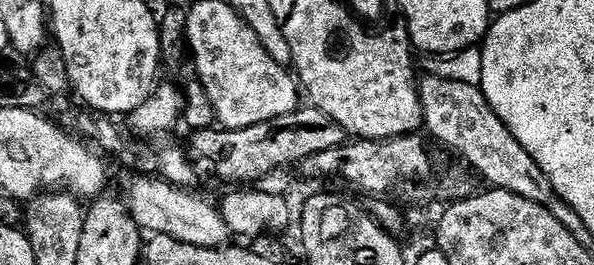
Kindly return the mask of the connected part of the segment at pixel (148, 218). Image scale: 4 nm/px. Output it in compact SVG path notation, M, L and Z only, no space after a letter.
M136 175L133 178L128 197L126 196L126 204L141 230L152 235L165 233L182 243L190 243L203 249L218 249L229 244L228 228L215 204L207 205L202 198L191 197L188 194L191 192L152 175Z

